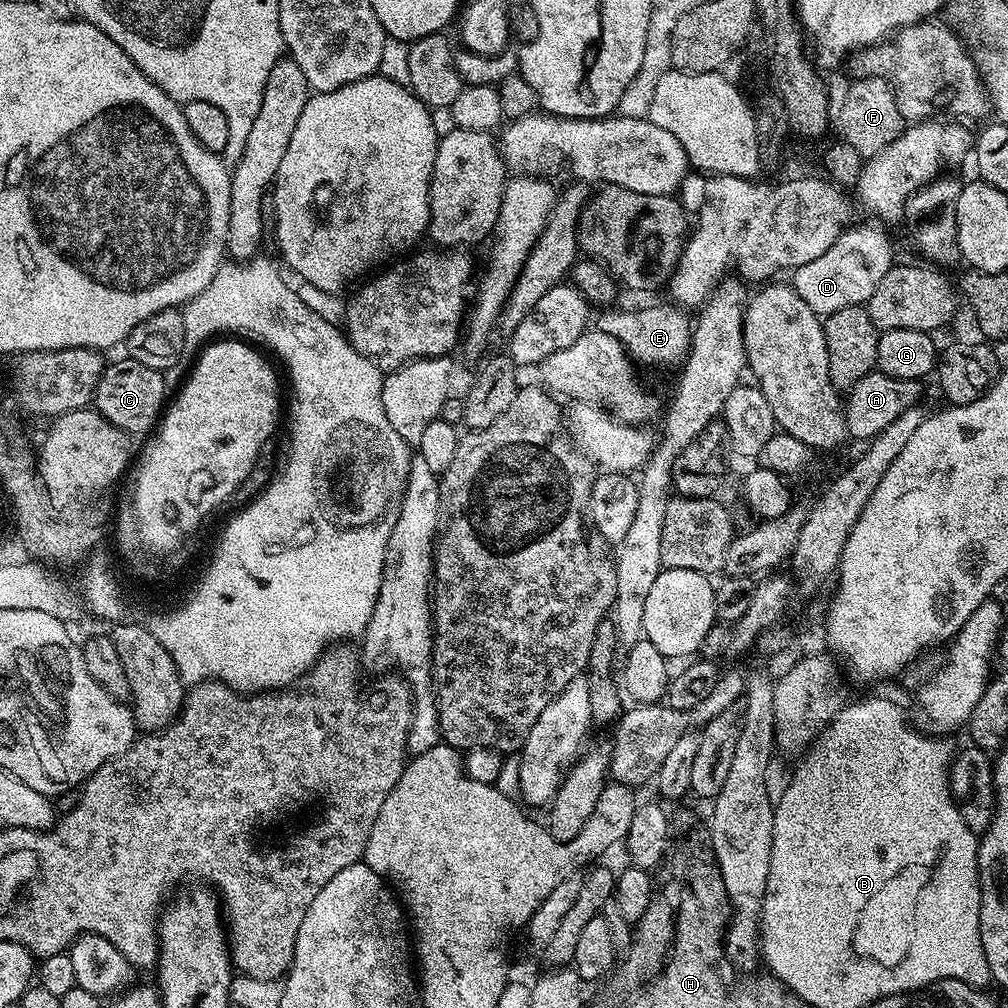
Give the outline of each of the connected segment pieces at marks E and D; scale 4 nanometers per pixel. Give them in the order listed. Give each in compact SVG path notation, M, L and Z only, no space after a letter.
M665 302L656 304L653 308L636 308L633 312L627 312L624 308L617 312L608 311L612 310L604 310L597 320L595 317L595 327L600 329L602 334L616 338L633 361L641 360L644 364L661 364L664 368L675 369L688 359L694 324L685 309Z
M856 227L845 228L830 250L826 250L826 254L814 258L814 262L806 262L806 266L791 273L791 288L820 318L827 318L838 310L867 305L878 282L882 282L884 275L894 266L892 244L887 234L876 228Z

